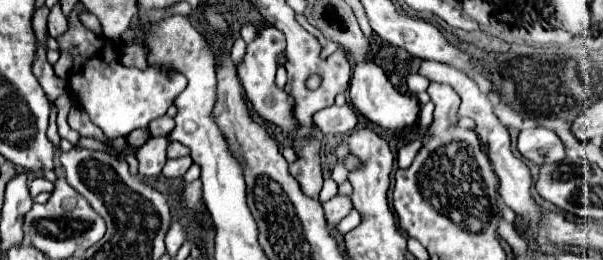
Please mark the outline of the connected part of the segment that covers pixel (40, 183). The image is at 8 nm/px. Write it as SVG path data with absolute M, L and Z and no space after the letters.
M33 178L29 188L31 188L31 196L37 196L41 192L53 192L53 182L49 182L45 178Z

